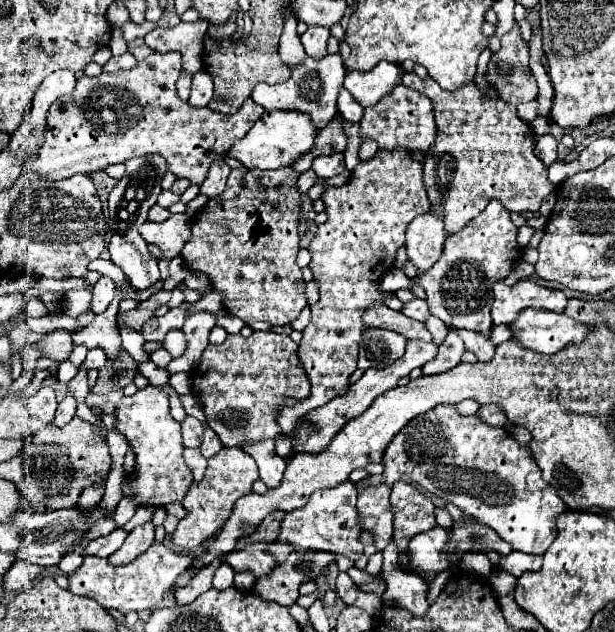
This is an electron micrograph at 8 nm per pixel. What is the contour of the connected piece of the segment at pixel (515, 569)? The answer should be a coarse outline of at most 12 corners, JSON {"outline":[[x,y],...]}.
{"outline":[[513,551],[500,558],[487,556],[494,566],[520,578],[528,570],[542,568],[542,556]]}

